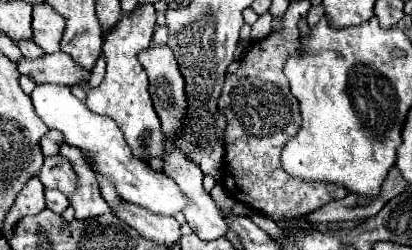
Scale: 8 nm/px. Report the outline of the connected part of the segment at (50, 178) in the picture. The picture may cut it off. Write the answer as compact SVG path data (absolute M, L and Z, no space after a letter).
M60 154L48 156L44 160L44 166L38 178L46 188L56 188L66 196L70 196L76 188L76 174L72 172L72 166L68 164L68 160L62 160Z

